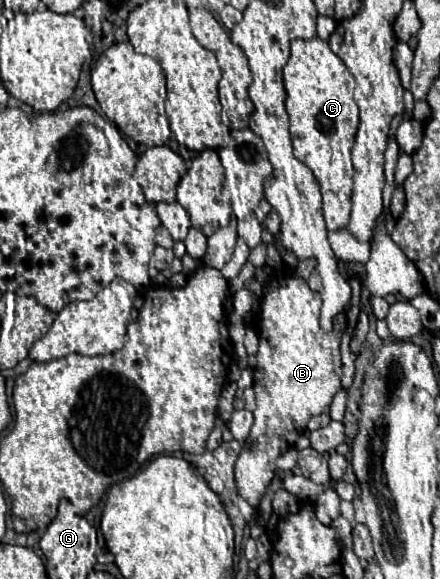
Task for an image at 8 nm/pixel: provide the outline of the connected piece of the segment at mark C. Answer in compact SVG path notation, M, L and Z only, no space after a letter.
M315 37L291 41L291 57L283 67L283 85L287 95L285 107L291 119L293 153L313 171L321 185L325 225L329 231L347 227L353 177L351 145L359 127L359 107L353 99L355 81L341 59L331 53L329 45Z

